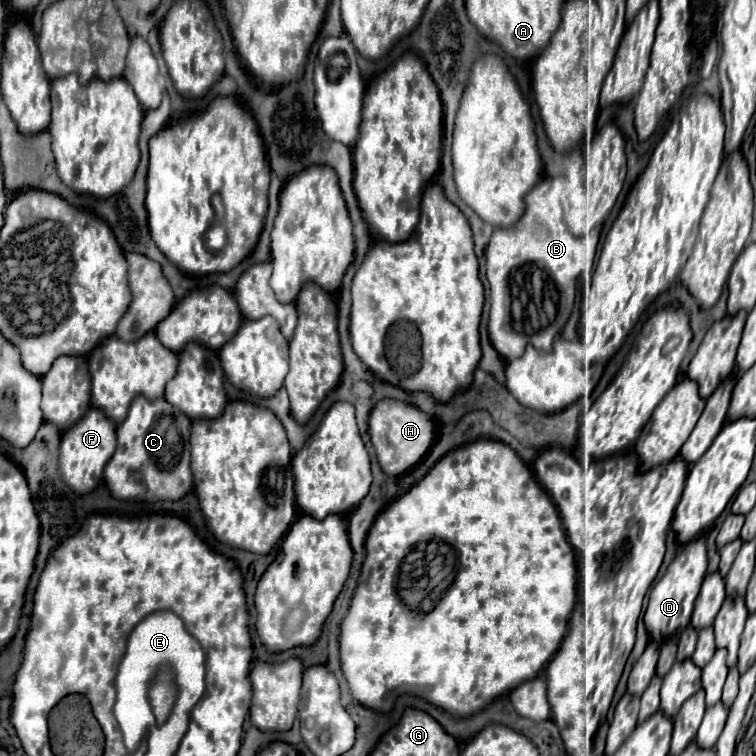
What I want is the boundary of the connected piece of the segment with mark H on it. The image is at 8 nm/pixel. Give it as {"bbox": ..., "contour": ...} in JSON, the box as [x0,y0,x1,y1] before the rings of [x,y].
{"bbox":[369,400,435,476],"contour":[[[381,400],[369,418],[369,436],[379,460],[381,470],[387,476],[401,476],[413,468],[429,450],[435,436],[435,422],[417,410],[415,406],[403,404],[399,400]]]}

